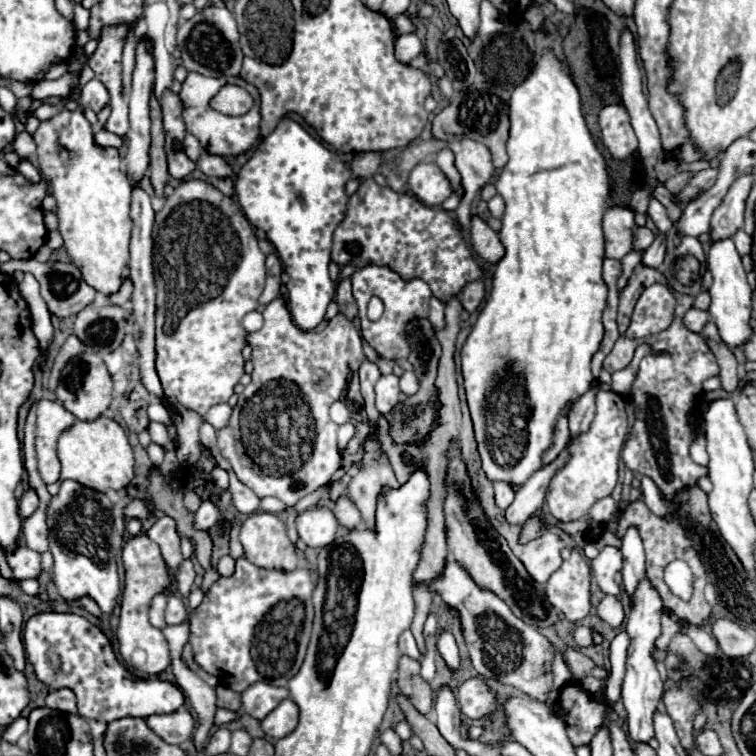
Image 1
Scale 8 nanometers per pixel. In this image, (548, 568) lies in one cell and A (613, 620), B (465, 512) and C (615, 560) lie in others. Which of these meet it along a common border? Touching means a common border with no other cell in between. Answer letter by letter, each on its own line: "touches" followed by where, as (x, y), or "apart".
A: apart
B: touches (527, 570)
C: apart

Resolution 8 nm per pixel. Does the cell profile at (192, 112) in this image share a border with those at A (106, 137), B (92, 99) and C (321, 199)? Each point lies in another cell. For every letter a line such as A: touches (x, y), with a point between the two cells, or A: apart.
A: apart
B: apart
C: touches (253, 145)

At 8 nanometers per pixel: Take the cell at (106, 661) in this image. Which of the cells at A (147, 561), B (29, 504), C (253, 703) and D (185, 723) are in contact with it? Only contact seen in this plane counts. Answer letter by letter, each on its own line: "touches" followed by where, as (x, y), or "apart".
A: touches (122, 662)
B: apart
C: apart
D: touches (164, 714)

